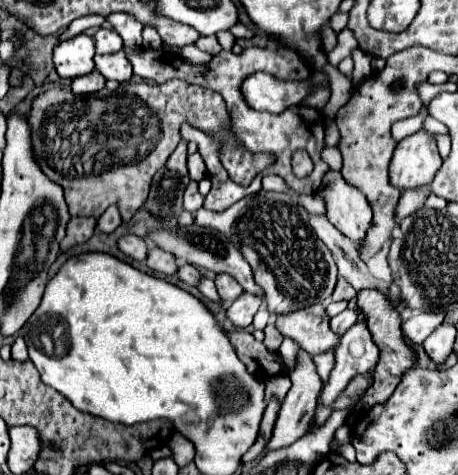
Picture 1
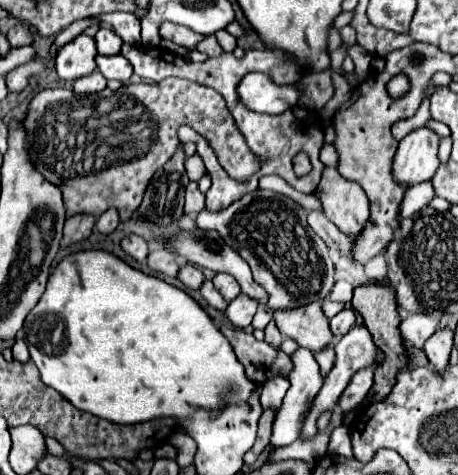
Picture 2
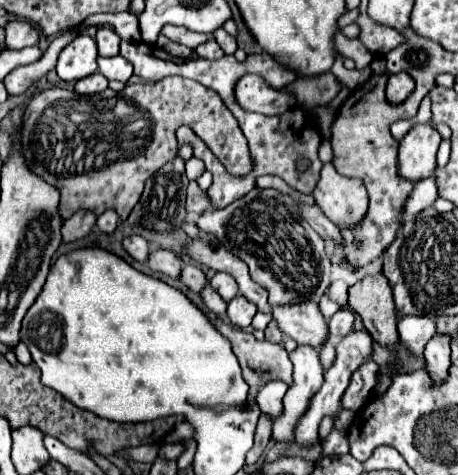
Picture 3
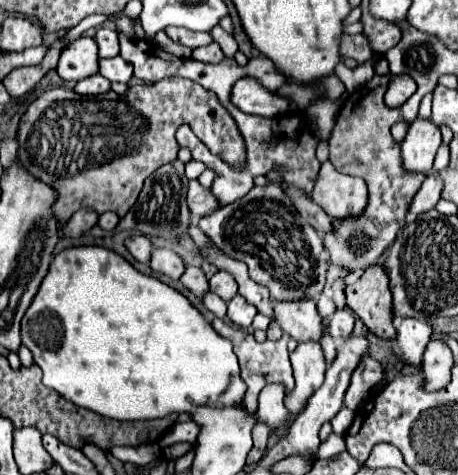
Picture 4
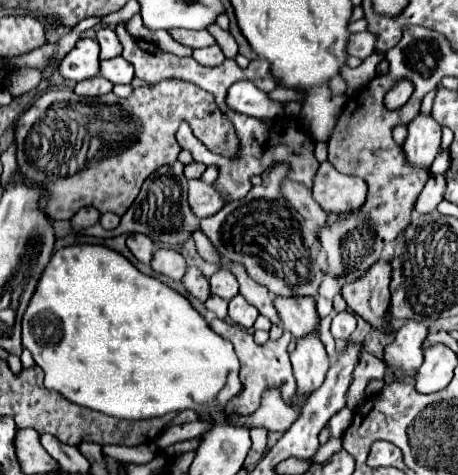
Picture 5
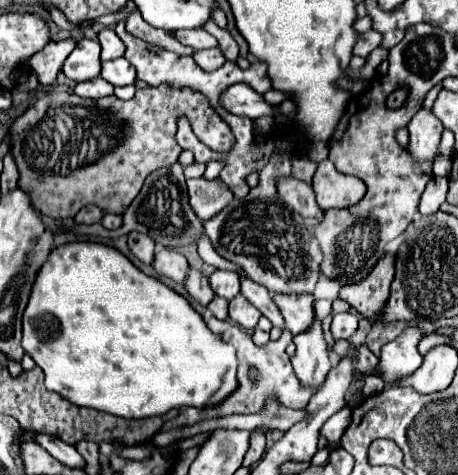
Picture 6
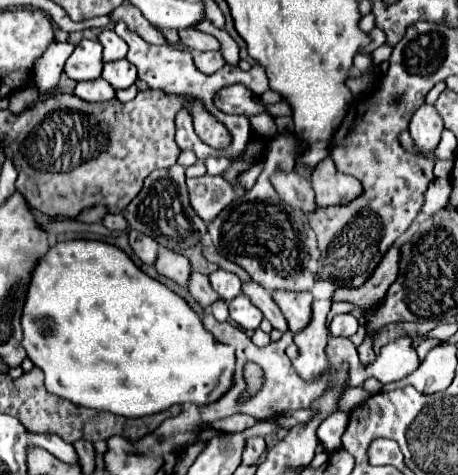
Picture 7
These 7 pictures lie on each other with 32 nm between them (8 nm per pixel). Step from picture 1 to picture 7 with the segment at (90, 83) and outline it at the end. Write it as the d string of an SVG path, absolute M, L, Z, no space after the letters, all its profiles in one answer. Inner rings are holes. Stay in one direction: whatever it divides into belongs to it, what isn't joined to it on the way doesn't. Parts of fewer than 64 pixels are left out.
M96 78L92 82L78 82L74 94L86 102L108 102L114 98L114 88L104 78Z

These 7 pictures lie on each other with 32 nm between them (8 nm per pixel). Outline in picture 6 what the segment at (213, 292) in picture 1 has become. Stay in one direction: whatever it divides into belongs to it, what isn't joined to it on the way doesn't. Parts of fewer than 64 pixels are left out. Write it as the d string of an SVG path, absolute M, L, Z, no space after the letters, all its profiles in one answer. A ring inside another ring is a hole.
M224 298L212 300L212 304L208 304L208 308L212 310L212 314L214 314L218 320L226 320L226 318L228 318L228 302L226 302Z

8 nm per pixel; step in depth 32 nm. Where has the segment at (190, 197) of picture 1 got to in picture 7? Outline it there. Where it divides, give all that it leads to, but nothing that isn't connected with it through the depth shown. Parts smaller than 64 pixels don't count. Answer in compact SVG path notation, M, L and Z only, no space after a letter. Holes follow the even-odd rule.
M206 174L202 178L188 178L186 184L190 204L206 224L210 224L222 212L222 208L234 200L234 190L222 176Z

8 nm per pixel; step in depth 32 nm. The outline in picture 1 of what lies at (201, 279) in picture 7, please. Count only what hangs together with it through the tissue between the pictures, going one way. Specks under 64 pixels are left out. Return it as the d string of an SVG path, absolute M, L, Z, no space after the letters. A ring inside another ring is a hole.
M182 264L182 266L178 268L176 276L178 276L184 284L188 284L188 286L198 286L198 282L200 282L200 278L202 278L202 274L198 272L198 268L192 266L192 264Z

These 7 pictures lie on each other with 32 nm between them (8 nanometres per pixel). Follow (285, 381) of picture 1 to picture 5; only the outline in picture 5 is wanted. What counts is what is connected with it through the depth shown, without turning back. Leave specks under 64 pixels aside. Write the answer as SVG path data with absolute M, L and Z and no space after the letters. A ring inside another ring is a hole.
M268 390L262 398L262 406L250 414L234 418L234 424L244 424L246 428L264 426L266 430L286 432L300 418L300 410L294 410L282 402L279 390Z

